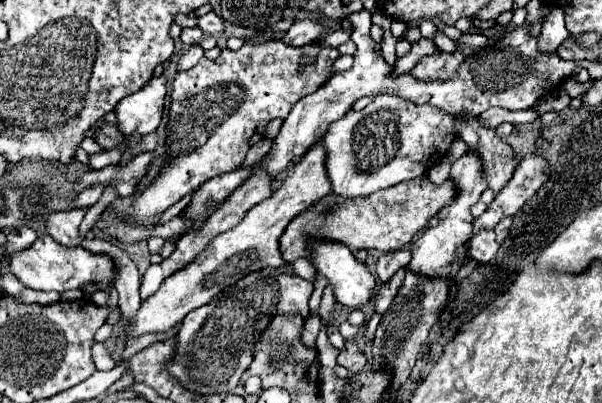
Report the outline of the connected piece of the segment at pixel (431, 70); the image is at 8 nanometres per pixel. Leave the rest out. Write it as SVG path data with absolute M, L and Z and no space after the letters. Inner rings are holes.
M457 47L455 53L441 53L435 57L423 57L415 67L410 71L410 74L423 81L447 81L457 77L457 71L461 67L461 61L465 61L463 51Z

